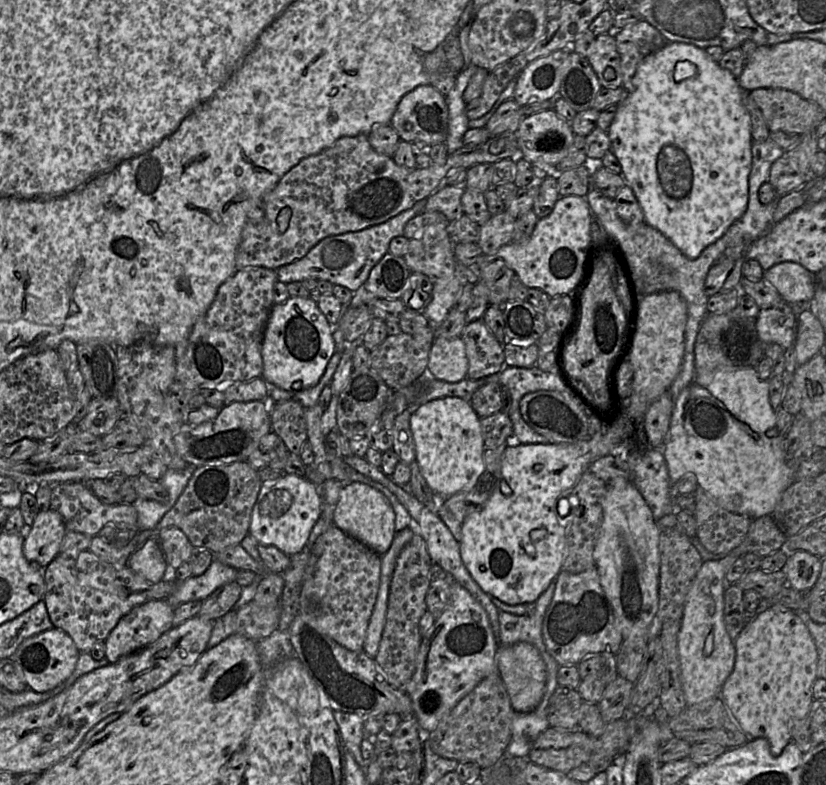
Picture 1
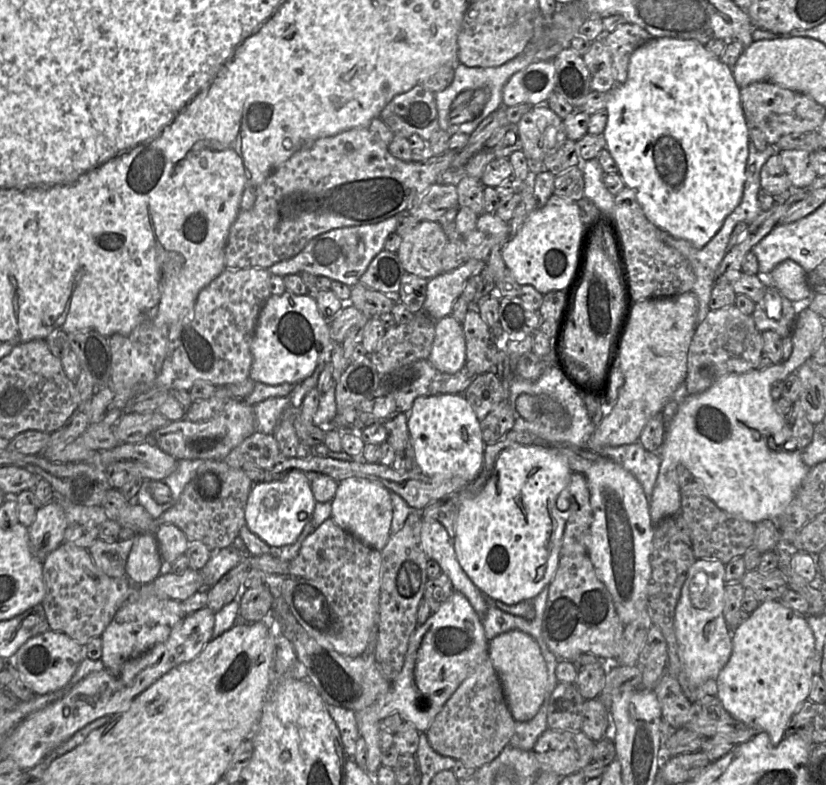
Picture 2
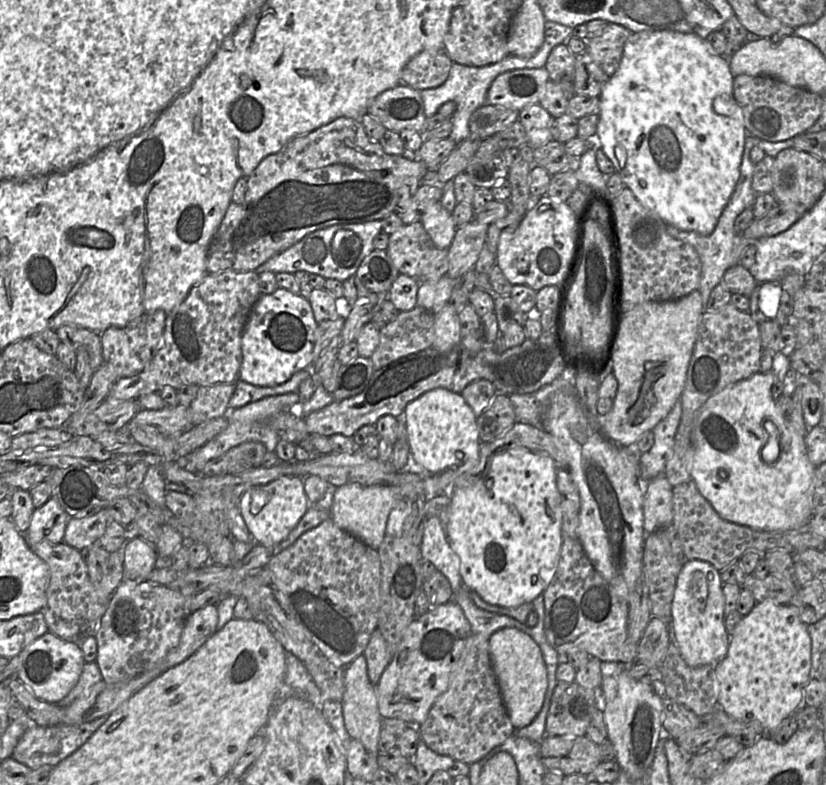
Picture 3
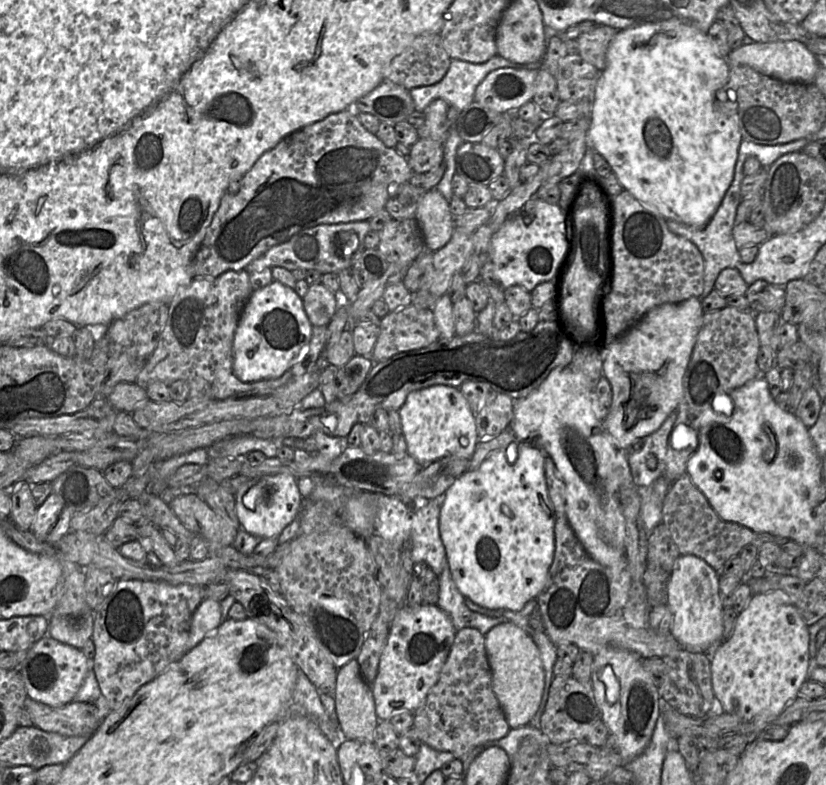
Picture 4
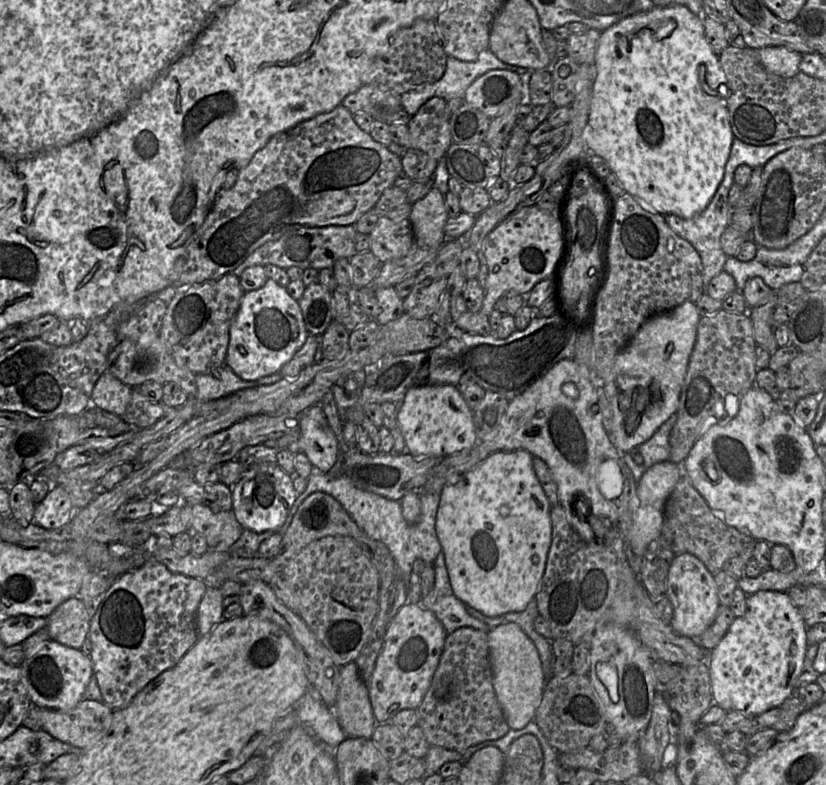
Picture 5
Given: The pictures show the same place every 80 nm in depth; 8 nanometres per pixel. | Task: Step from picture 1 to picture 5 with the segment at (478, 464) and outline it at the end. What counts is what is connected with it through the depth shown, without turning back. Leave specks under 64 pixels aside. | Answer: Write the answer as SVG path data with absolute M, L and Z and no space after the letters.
M450 384L410 388L398 410L397 422L402 431L406 451L414 457L444 458L469 450L478 442L473 411L457 386Z

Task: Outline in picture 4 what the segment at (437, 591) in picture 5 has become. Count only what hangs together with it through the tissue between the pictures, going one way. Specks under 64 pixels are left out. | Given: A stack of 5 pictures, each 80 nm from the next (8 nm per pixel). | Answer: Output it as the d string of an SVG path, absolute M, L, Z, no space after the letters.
M446 565L439 574L439 599L437 606L450 618L456 631L463 628L475 628L486 635L493 627L510 622L503 617L493 618L470 610L466 606L466 598L457 589Z

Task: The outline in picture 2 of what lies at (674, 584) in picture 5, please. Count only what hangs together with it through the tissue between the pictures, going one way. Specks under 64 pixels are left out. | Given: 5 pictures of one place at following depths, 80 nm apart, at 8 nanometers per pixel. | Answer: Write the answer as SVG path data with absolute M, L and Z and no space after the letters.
M697 559L689 568L675 608L675 632L679 646L679 657L688 681L698 687L709 679L716 679L728 662L732 652L732 632L724 618L726 565L719 560Z

